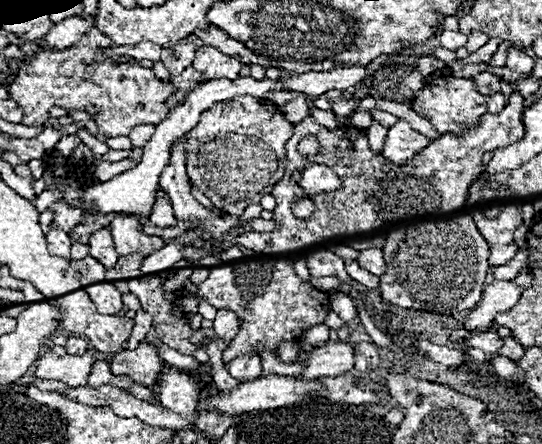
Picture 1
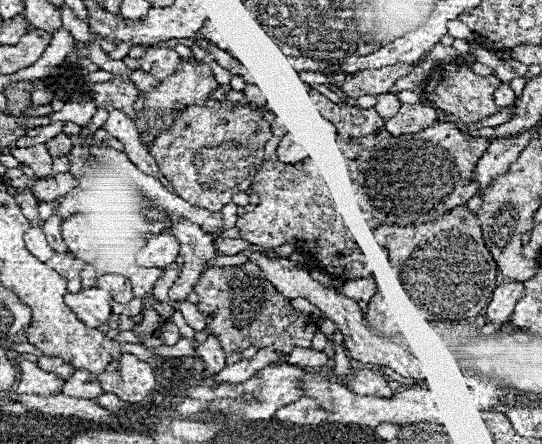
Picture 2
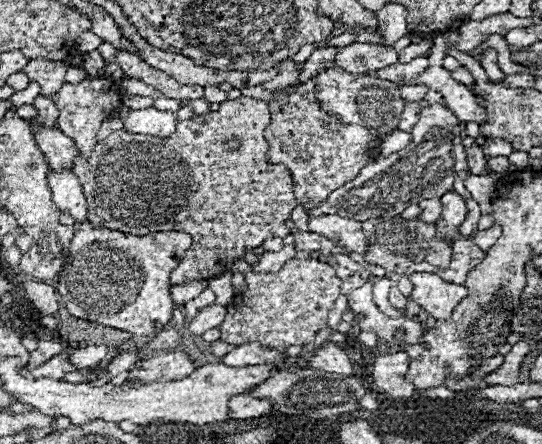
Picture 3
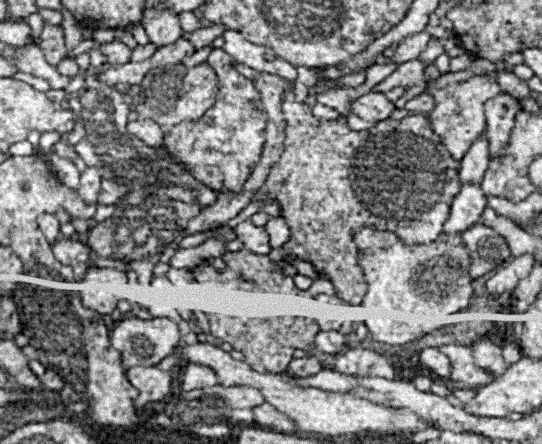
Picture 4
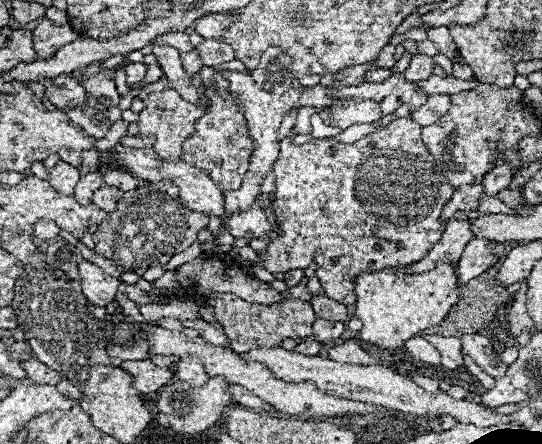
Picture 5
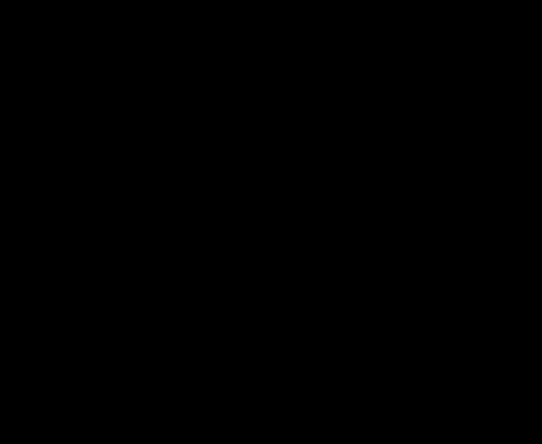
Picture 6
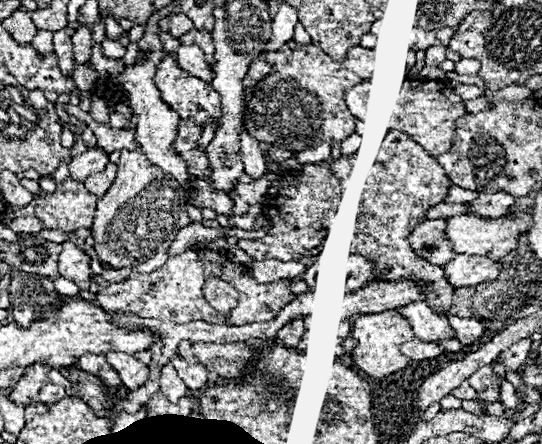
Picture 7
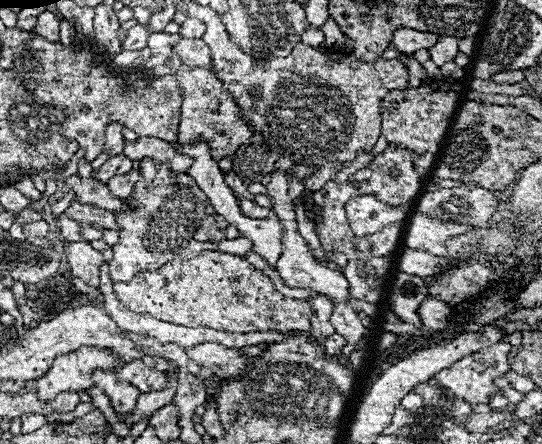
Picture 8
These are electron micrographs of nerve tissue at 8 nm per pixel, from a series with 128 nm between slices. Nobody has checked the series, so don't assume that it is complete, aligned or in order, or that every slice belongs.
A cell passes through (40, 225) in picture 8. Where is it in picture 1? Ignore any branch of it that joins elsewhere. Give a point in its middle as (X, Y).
(58, 240)

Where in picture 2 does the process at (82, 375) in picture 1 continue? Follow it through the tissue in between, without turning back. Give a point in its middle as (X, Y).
(34, 382)

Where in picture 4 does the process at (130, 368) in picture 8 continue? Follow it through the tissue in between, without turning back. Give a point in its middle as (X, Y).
(154, 385)

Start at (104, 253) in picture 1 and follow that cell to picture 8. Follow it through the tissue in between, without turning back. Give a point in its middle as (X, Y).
(114, 167)

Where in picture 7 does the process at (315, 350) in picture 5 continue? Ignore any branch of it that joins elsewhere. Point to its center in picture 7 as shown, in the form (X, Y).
(291, 335)

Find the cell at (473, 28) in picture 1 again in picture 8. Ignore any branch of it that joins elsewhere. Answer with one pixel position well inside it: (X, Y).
(498, 36)

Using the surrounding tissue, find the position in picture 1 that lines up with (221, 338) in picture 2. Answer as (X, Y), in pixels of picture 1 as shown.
(228, 322)

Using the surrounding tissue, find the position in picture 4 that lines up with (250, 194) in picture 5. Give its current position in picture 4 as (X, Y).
(250, 186)

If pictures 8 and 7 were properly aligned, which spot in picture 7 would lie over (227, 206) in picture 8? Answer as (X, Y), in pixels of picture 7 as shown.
(201, 199)

